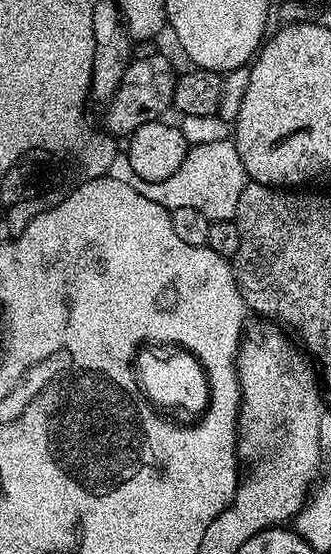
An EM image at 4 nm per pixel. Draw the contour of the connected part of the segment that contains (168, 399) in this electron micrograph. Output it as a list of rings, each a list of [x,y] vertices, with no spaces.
[[[157,344],[140,348],[136,352],[133,368],[144,397],[160,410],[168,414],[184,413],[187,419],[198,418],[206,411],[207,402],[211,399],[207,373],[188,349],[182,349],[179,345]]]

